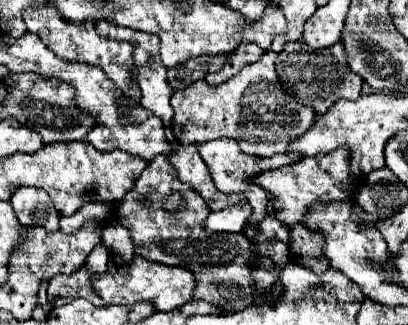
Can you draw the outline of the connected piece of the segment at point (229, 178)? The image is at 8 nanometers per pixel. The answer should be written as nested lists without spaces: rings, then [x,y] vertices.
[[[220,138],[220,140],[212,140],[212,142],[204,142],[204,144],[198,144],[198,152],[202,156],[202,160],[208,164],[210,168],[210,174],[212,174],[212,180],[216,184],[216,188],[220,192],[242,192],[246,194],[248,202],[254,208],[252,216],[250,216],[250,226],[258,226],[266,214],[268,214],[268,206],[270,206],[270,196],[266,194],[266,190],[262,190],[258,184],[252,182],[254,174],[262,174],[266,170],[276,170],[276,166],[282,166],[282,164],[294,164],[294,162],[300,162],[302,160],[302,154],[276,154],[276,156],[270,156],[270,158],[256,158],[256,156],[246,156],[244,152],[240,152],[238,148],[238,142],[230,140],[230,138]]]

